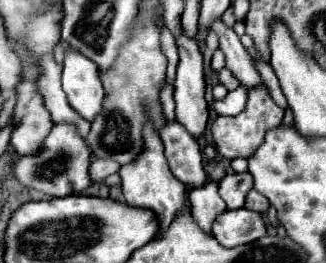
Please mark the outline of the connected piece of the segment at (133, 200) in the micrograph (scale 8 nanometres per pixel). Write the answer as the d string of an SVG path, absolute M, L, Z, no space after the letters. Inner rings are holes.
M150 124L144 126L144 150L142 150L142 154L134 162L122 166L120 176L122 176L122 192L126 198L126 204L134 206L134 208L144 208L144 210L150 210L156 214L158 236L162 236L168 230L168 226L172 224L172 220L176 218L176 214L182 208L186 208L186 188L184 188L184 184L180 184L172 176L172 172L166 164L166 158L164 158L162 140Z

